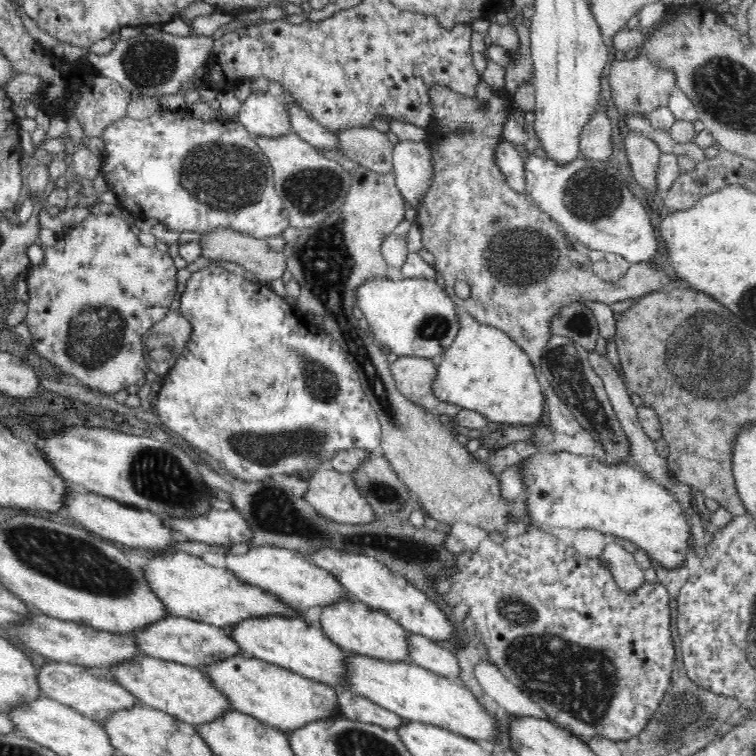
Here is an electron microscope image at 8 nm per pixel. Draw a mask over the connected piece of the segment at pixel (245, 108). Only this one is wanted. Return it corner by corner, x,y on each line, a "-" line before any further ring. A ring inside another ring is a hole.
267,92
248,96
237,115
253,137
281,137
292,132
286,105

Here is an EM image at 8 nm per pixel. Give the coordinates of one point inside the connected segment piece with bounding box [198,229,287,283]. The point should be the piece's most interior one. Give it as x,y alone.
253,254

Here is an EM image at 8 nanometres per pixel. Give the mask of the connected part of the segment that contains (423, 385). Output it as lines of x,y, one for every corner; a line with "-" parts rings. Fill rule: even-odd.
395,356
390,362
390,374
394,377
394,386
406,399
422,407
422,410
439,416
454,416
462,407
444,403
430,390
430,382
434,380
435,359
416,356

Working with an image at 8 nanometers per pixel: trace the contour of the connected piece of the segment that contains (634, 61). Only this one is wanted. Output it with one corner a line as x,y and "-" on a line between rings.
644,55
622,58
610,66
608,77
612,91
613,104
619,109
624,118
627,112
649,115
655,108
667,106
670,94
677,84
674,80
674,71
659,70

